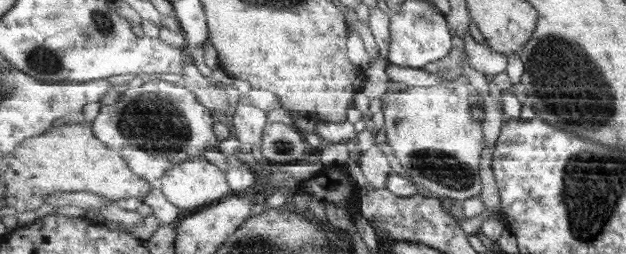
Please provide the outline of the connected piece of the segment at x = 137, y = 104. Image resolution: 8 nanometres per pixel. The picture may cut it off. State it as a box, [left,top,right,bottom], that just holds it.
[92,80,218,185]

